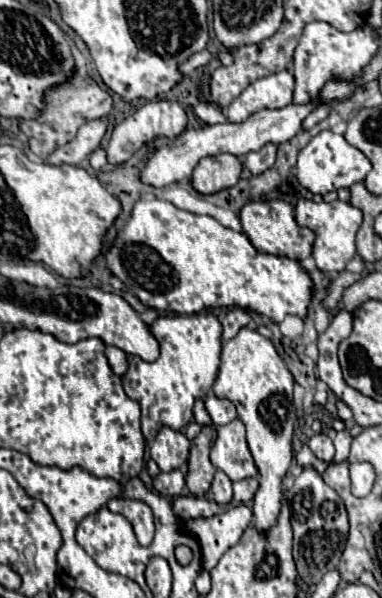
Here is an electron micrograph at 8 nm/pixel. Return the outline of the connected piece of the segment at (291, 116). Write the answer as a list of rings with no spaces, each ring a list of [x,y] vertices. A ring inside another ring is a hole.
[[[312,103],[308,105],[286,105],[282,109],[262,109],[254,115],[250,115],[242,123],[224,123],[224,125],[202,125],[200,129],[184,131],[174,141],[170,141],[166,147],[156,149],[150,159],[140,169],[140,181],[152,187],[166,187],[172,183],[180,183],[188,179],[196,167],[196,163],[202,157],[212,157],[220,153],[230,153],[236,157],[242,157],[250,151],[260,151],[266,143],[280,145],[288,139],[292,139],[300,129],[304,117],[314,109]]]

